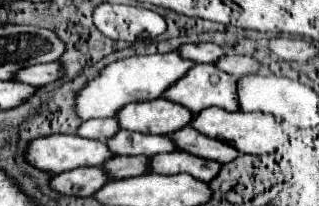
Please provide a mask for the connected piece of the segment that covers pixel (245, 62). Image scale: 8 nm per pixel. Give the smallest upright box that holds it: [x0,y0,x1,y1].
[215,55,261,77]

